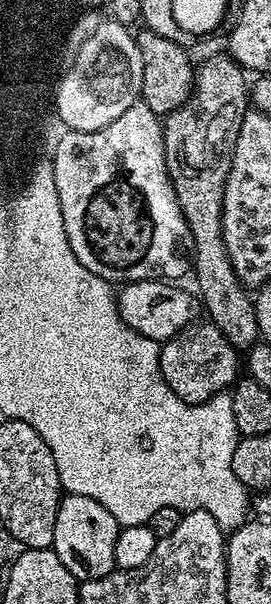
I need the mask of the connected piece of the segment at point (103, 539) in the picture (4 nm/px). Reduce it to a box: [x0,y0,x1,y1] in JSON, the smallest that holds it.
[53,492,121,583]

